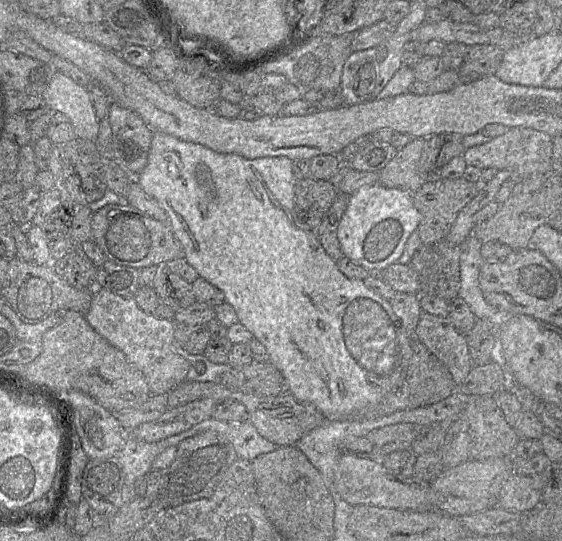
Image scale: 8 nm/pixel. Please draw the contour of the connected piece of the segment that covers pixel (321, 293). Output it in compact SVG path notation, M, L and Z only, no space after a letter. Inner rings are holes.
M154 132L148 155L148 162L144 169L137 176L134 176L134 179L141 185L144 191L155 198L162 208L167 212L167 215L169 216L169 225L183 248L183 257L186 259L186 261L197 271L201 278L204 278L206 281L224 293L225 302L230 304L235 309L239 323L244 325L253 334L254 338L256 338L265 346L269 354L269 361L273 363L282 373L288 392L300 400L310 402L315 405L316 408L319 409L324 415L326 420L345 420L359 418L366 409L379 403L387 394L396 390L402 384L403 379L407 375L408 363L411 357L411 346L412 340L414 339L413 333L409 333L404 328L401 320L393 312L389 300L386 300L366 287L362 280L347 278L338 269L337 263L328 256L315 231L308 230L298 223L296 217L294 216L294 186L297 180L294 178L292 173L292 160L284 156L247 159L234 153L219 153L201 144L187 142L163 132Z

